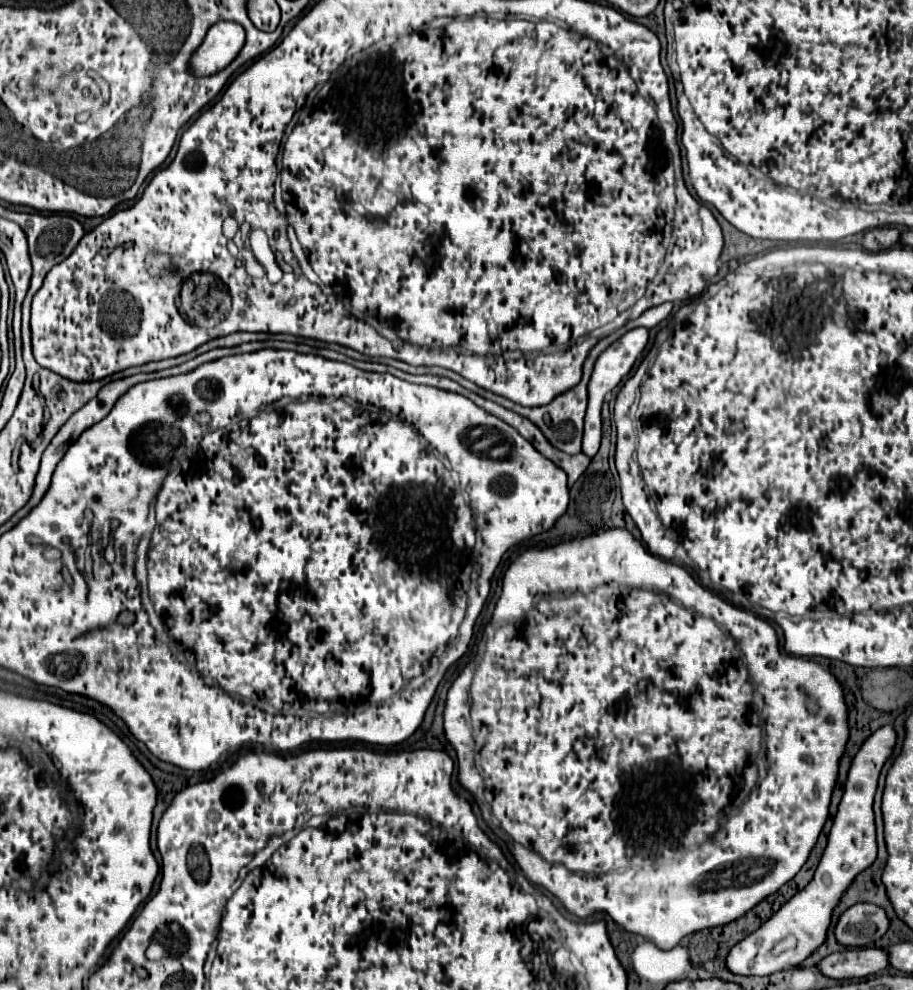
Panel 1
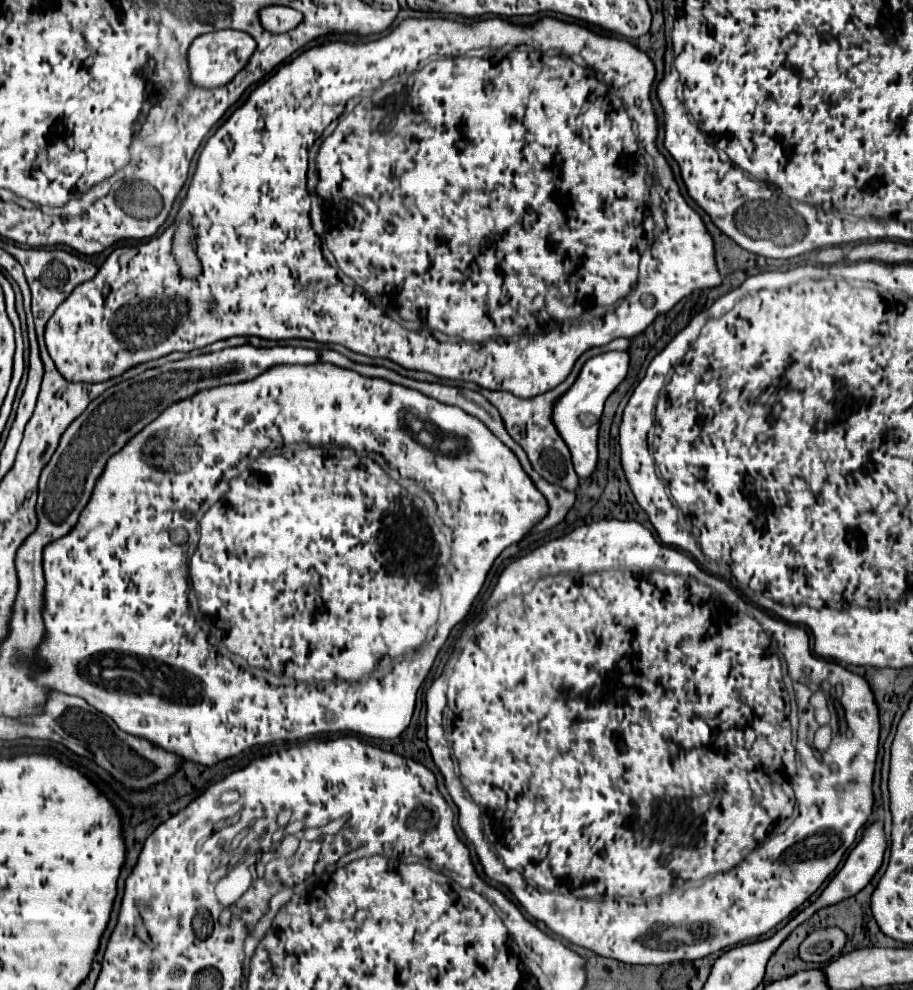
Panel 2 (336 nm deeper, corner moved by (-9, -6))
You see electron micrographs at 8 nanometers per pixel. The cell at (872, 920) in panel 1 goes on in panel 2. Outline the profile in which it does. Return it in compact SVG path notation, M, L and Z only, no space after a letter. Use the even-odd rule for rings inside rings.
M838 926L814 930L802 944L800 944L800 958L814 964L826 964L832 958L838 958L846 946L846 932Z

